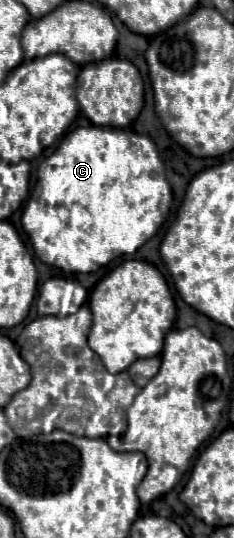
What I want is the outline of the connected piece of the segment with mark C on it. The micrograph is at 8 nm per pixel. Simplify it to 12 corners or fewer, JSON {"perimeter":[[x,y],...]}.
{"perimeter":[[65,135],[23,209],[35,255],[93,273],[163,225],[155,143]]}

